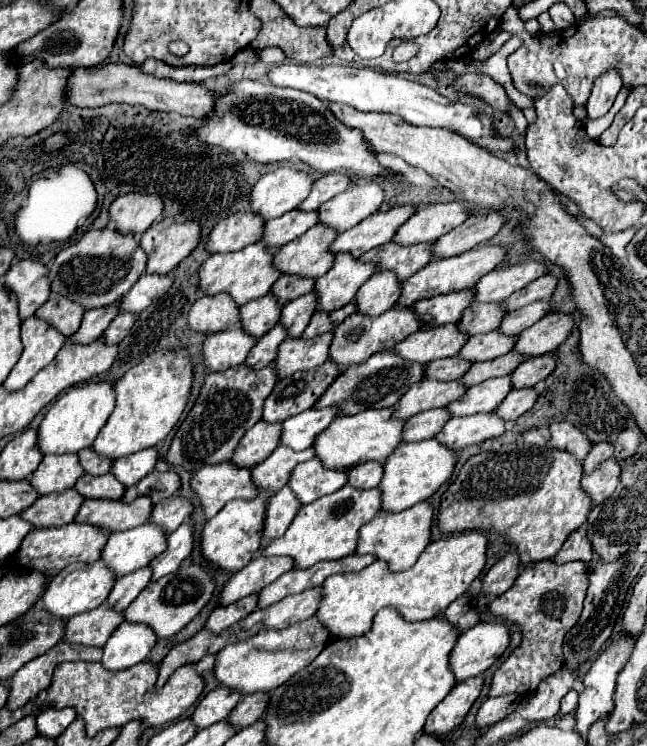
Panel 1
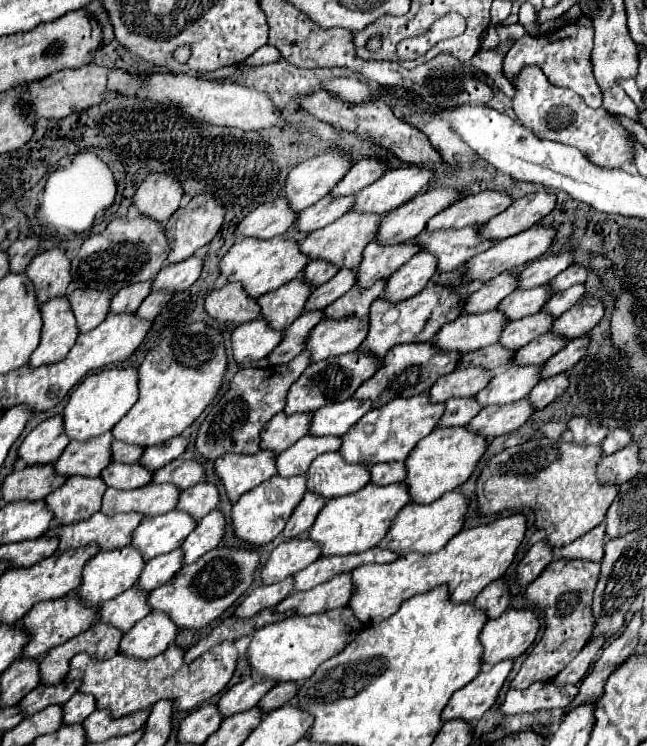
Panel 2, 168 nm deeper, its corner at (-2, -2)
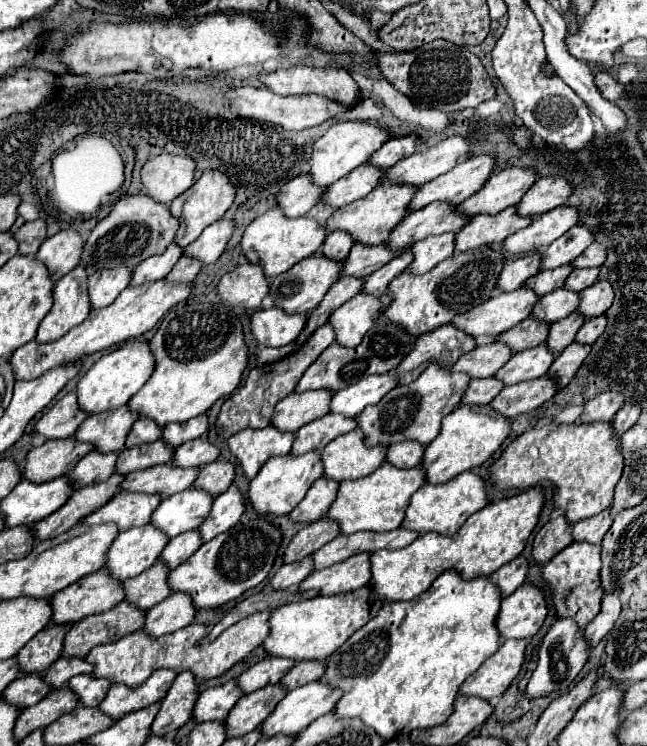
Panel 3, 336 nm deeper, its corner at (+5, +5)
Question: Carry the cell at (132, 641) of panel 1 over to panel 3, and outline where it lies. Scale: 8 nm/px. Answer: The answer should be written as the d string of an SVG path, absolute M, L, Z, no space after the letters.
M173 592L169 598L147 610L147 620L145 620L145 632L159 638L163 634L175 632L179 628L185 628L187 624L193 622L197 610L191 598L187 594Z

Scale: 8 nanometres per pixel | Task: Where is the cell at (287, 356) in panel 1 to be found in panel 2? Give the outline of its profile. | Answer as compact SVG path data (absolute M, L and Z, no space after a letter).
M348 317L336 321L322 321L310 331L304 349L310 353L310 363L352 353L364 341L366 331L368 331L366 319Z

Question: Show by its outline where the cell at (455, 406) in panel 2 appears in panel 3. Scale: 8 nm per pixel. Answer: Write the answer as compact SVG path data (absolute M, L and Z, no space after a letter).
M495 376L475 378L463 396L463 404L489 404L503 390L503 386L503 380Z

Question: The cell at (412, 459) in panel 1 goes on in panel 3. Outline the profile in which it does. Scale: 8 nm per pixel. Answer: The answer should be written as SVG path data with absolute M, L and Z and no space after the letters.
M489 404L455 408L443 420L439 436L425 448L421 466L427 470L427 482L431 484L449 482L457 474L481 466L499 450L499 446L505 442L509 434L511 434L511 422L503 414L493 412Z

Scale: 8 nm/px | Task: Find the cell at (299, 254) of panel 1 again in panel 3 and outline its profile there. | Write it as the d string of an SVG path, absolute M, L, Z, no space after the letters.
M379 184L375 190L371 190L365 198L359 198L343 208L339 208L329 220L327 220L327 228L333 230L347 230L355 242L363 242L363 244L381 244L387 242L387 234L391 234L391 230L395 226L399 226L399 222L403 222L403 218L409 214L409 204L411 198L415 196L415 190L419 190L417 186L387 186L387 184Z

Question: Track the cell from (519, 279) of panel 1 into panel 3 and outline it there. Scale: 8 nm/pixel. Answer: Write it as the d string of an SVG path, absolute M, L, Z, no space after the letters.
M579 224L573 230L569 230L567 234L563 234L561 238L557 238L547 248L547 252L543 254L541 268L547 270L547 268L565 266L565 264L573 262L577 258L577 254L583 254L583 250L593 242L595 242L595 238L593 238L593 232L589 230L589 226Z

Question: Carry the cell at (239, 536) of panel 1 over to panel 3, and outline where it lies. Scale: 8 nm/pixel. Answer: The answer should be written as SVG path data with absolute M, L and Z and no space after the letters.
M319 450L301 454L301 456L287 454L287 456L269 458L265 462L265 466L261 468L261 472L251 480L251 486L249 486L251 504L257 512L261 512L265 516L289 514L301 502L301 498L307 494L311 484L321 476L323 476L323 462L319 458Z

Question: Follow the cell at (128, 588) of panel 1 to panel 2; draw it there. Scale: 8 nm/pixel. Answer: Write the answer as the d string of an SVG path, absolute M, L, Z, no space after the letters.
M176 549L174 553L166 553L166 555L158 555L154 559L150 559L146 563L146 567L142 569L136 587L144 593L154 591L156 587L164 585L166 581L170 581L170 577L182 567L182 551Z

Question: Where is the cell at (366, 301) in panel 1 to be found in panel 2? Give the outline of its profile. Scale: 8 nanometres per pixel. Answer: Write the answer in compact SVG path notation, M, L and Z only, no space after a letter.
M420 251L408 263L404 263L394 275L386 279L382 297L386 297L386 301L404 301L414 293L420 293L434 273L436 273L436 257Z

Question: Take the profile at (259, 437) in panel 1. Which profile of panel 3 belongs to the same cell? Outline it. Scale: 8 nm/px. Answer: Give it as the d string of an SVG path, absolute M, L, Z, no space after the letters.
M313 390L303 394L289 394L283 398L271 418L273 426L279 426L283 432L297 432L301 426L325 416L331 404L331 390Z

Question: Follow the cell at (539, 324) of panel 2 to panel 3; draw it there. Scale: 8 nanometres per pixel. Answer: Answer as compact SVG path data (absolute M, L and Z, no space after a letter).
M559 288L559 290L553 290L551 294L545 294L541 298L541 302L533 308L531 316L539 318L539 320L547 320L547 322L557 322L557 320L569 316L571 312L575 312L579 306L579 300L581 300L579 292Z

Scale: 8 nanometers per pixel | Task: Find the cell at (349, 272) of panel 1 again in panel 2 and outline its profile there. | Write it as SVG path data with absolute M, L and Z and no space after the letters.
M368 243L362 253L362 263L358 265L358 289L372 287L378 279L390 277L400 265L412 259L420 249L416 245L376 245Z

